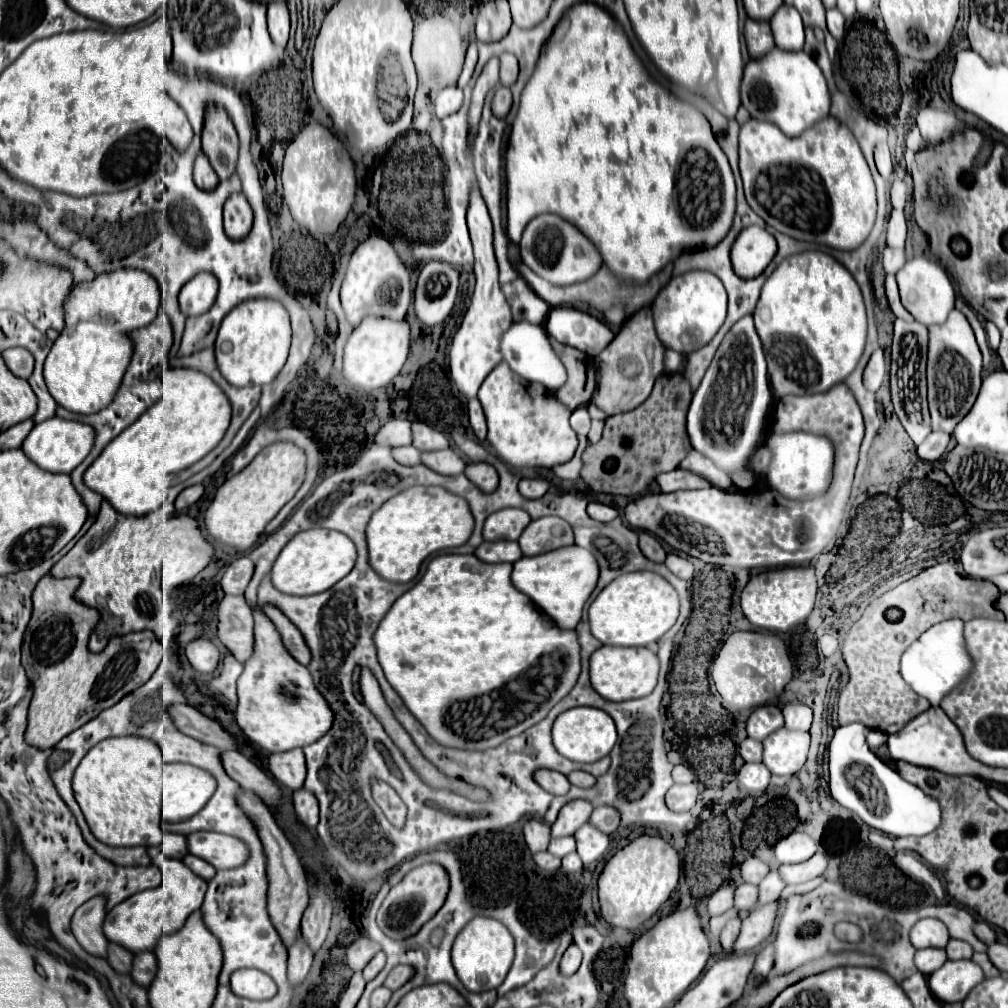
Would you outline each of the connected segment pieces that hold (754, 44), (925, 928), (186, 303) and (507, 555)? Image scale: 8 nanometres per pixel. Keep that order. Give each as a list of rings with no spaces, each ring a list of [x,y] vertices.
[[[748,19],[744,25],[744,41],[752,59],[764,57],[770,49],[774,49],[774,39],[770,25],[766,21]]]
[[[920,919],[910,931],[910,941],[916,949],[946,947],[948,941],[950,941],[950,935],[948,935],[948,929],[942,921],[938,921],[938,919]]]
[[[198,273],[180,291],[180,309],[186,317],[206,313],[218,293],[218,281],[212,273]]]
[[[484,541],[474,555],[486,563],[514,563],[522,557],[522,551],[516,541]]]

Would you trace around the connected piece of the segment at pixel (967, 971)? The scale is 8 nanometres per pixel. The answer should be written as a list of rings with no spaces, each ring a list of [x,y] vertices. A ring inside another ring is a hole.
[[[946,961],[940,969],[928,975],[928,987],[942,1003],[964,1001],[980,981],[984,981],[984,973],[974,961]]]

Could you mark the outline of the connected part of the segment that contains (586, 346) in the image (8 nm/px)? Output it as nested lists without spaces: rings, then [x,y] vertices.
[[[566,307],[550,311],[546,319],[546,333],[558,343],[580,349],[590,357],[596,357],[596,353],[608,347],[614,337],[614,333],[596,317]]]

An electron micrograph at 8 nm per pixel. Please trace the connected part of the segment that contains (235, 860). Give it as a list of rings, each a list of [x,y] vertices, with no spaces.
[[[214,831],[190,833],[188,849],[192,855],[202,857],[216,869],[236,869],[248,861],[248,847],[244,841]]]

